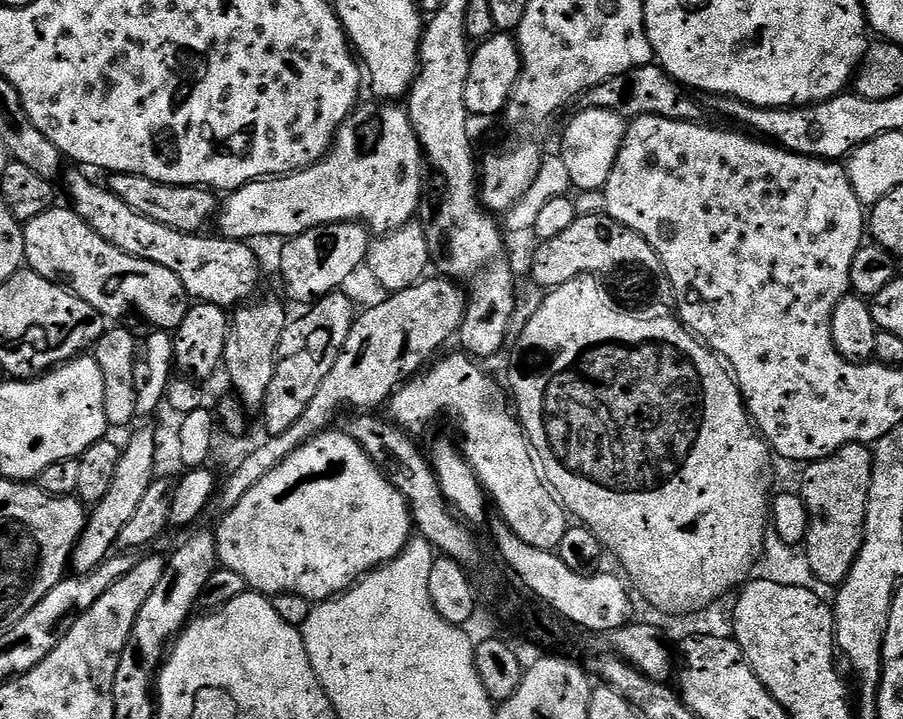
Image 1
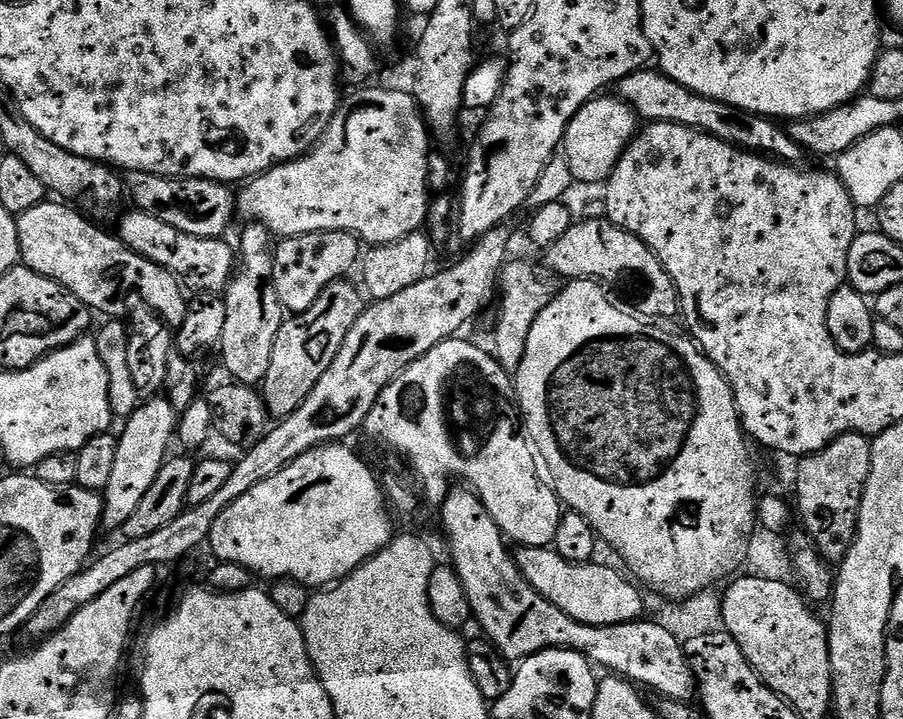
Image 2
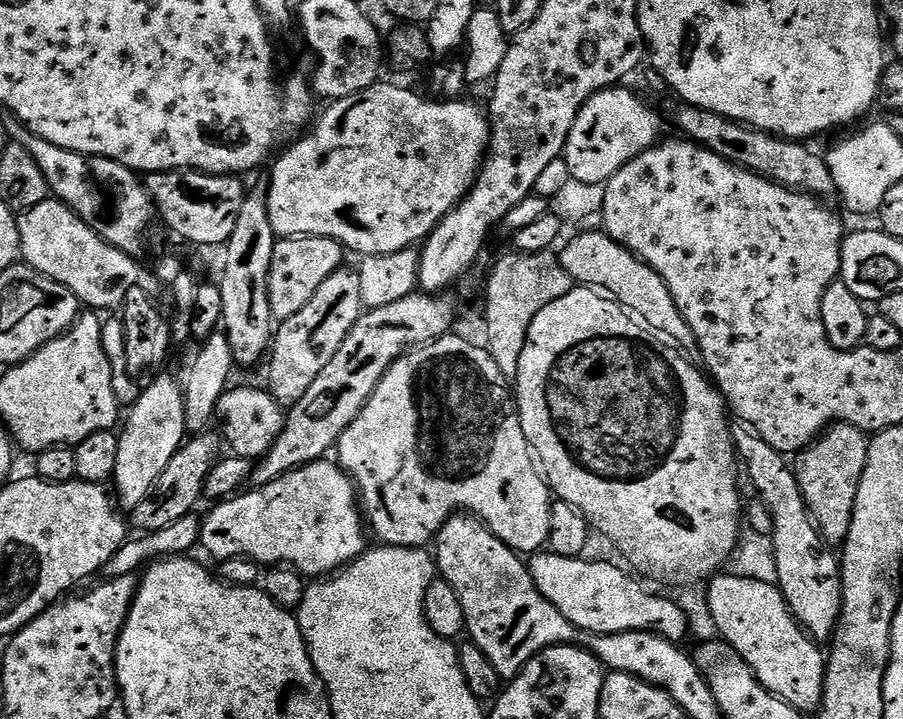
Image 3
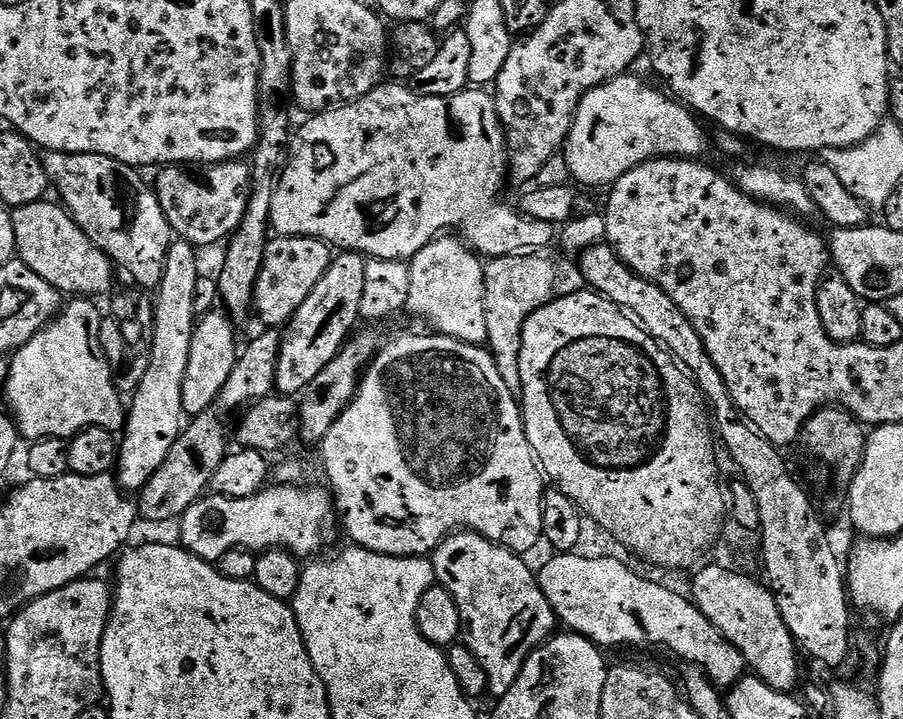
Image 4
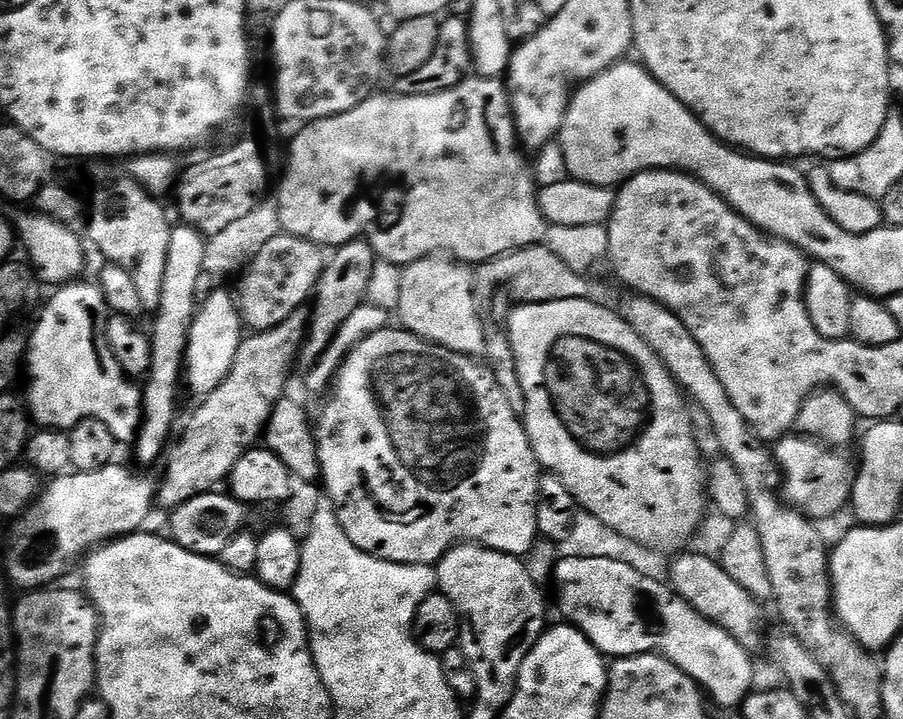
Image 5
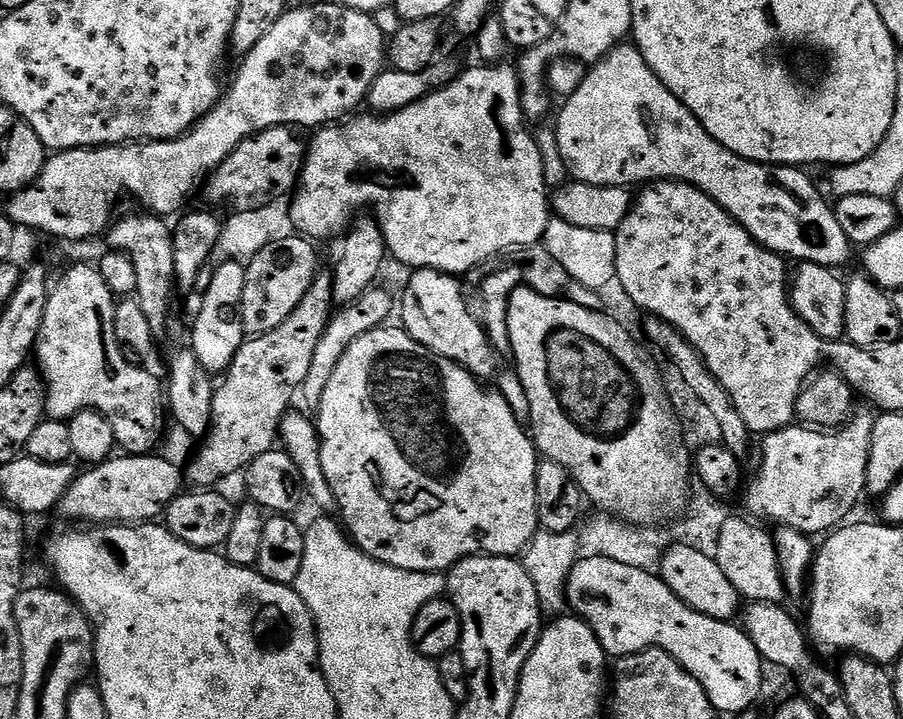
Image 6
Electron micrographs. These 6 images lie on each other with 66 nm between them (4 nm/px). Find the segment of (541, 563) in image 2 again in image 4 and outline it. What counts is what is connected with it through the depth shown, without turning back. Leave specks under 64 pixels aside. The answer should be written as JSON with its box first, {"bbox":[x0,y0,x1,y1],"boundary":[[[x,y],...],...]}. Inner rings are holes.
{"bbox":[538,554,746,690],"boundary":[[[564,554],[559,558],[552,558],[556,560],[548,560],[544,564],[544,569],[539,569],[538,579],[540,582],[540,589],[542,590],[542,594],[546,594],[546,602],[550,602],[550,606],[554,610],[554,614],[556,615],[557,621],[561,625],[564,624],[565,629],[571,630],[575,635],[584,636],[587,640],[591,640],[593,644],[599,646],[601,649],[609,650],[608,648],[620,648],[623,644],[633,644],[634,647],[640,648],[643,644],[661,644],[664,648],[669,648],[670,651],[673,652],[676,656],[681,656],[682,659],[688,660],[689,665],[699,666],[704,675],[708,677],[709,680],[712,681],[713,684],[716,685],[717,688],[721,690],[727,690],[732,688],[735,684],[739,684],[740,679],[746,675],[746,665],[744,662],[744,655],[736,649],[733,644],[729,644],[727,640],[724,639],[724,636],[717,628],[703,616],[696,607],[695,603],[687,595],[684,596],[681,593],[682,591],[677,590],[675,588],[667,589],[666,586],[658,586],[655,584],[652,578],[648,576],[639,576],[636,572],[631,572],[630,569],[627,568],[626,565],[623,564],[622,561],[618,560],[615,555],[610,557],[601,558],[601,559],[587,559],[576,557],[573,554]]]}

